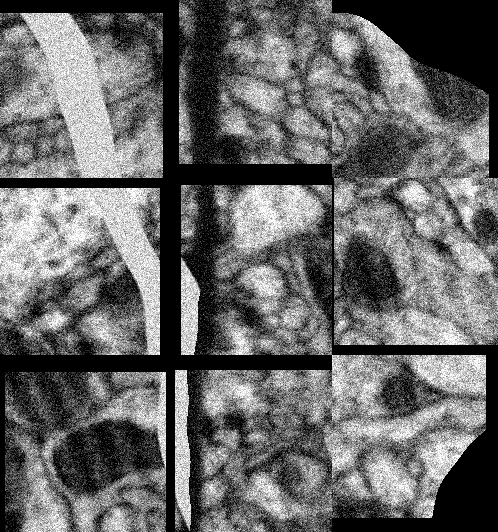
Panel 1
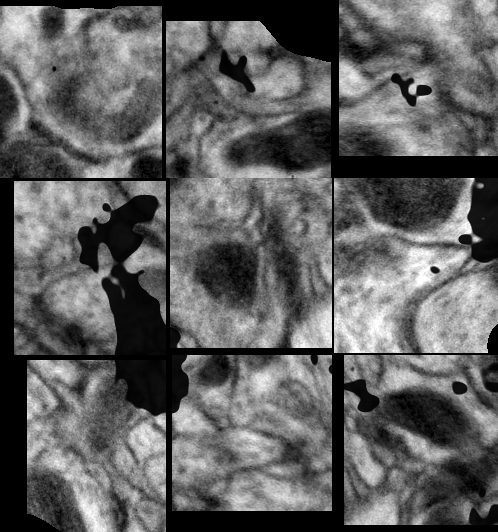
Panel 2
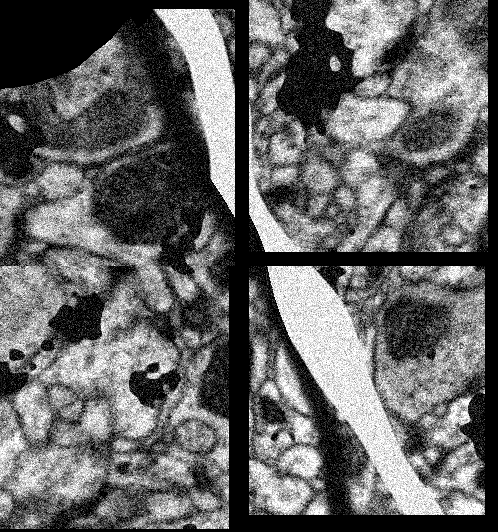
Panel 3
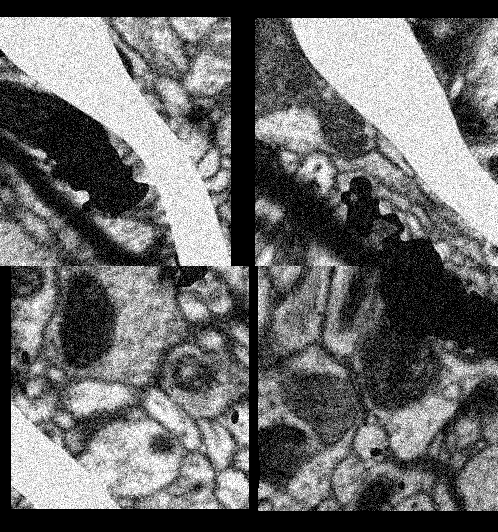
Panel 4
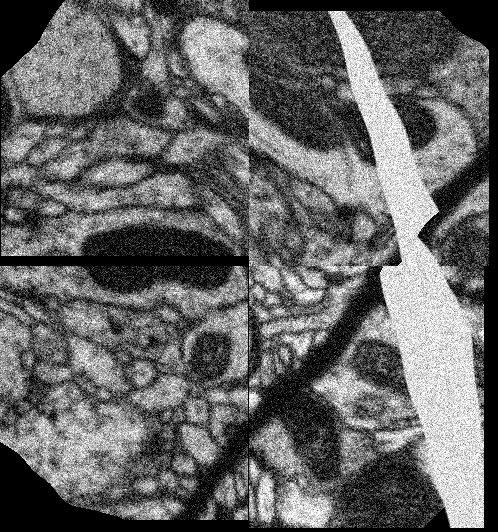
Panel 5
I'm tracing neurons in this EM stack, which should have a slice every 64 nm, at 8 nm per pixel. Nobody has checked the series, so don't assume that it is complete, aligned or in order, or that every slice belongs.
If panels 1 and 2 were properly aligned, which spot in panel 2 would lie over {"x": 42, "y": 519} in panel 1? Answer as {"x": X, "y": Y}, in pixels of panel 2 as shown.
{"x": 21, "y": 36}

